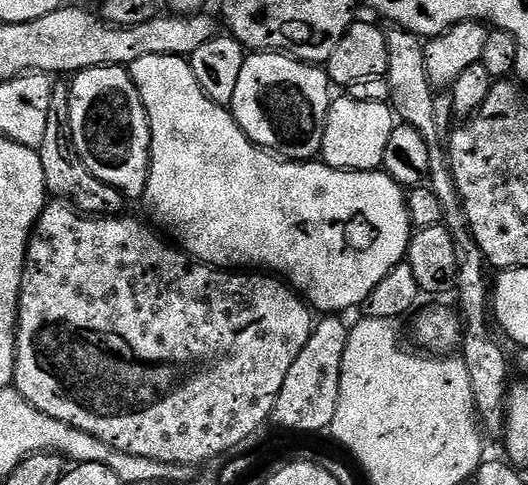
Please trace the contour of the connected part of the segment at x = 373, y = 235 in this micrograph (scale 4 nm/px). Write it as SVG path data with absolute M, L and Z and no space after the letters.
M181 55L140 57L140 61L130 64L128 70L144 101L144 109L150 122L150 176L146 182L144 196L146 211L155 219L153 222L191 259L223 269L257 269L262 273L273 273L297 291L315 312L322 311L318 313L342 313L338 311L350 311L353 307L361 308L368 293L372 293L372 289L376 289L376 285L380 285L380 281L384 281L384 277L388 277L388 273L396 269L396 265L404 262L412 234L410 211L406 208L407 192L402 184L386 174L385 170L341 171L321 161L287 161L258 147L247 137L244 129L240 129L233 114L223 104L207 97L204 89L200 89L196 73L192 73L190 68L189 58Z

